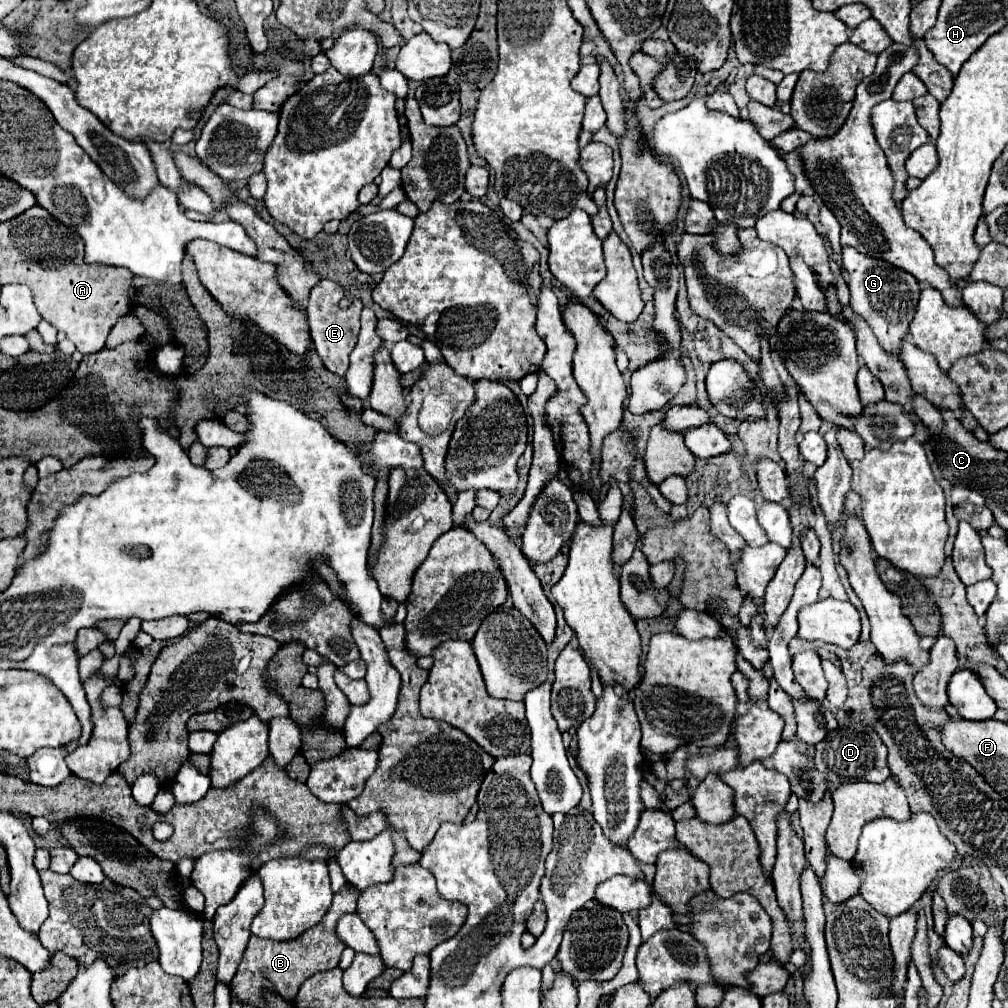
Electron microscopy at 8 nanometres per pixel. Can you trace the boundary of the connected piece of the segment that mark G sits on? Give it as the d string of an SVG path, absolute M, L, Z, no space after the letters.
M850 246L842 248L842 262L850 274L848 288L850 288L852 310L872 326L884 350L898 354L900 340L908 334L908 324L918 304L918 296L920 296L918 280L912 274L906 274L888 262L876 260L872 256L864 256L856 248L850 248Z

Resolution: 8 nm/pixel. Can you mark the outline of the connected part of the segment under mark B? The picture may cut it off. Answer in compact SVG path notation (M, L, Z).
M344 886L338 894L334 894L332 906L326 912L324 920L316 924L312 930L306 930L300 934L296 940L288 942L278 942L278 940L266 940L258 936L250 936L248 946L244 950L244 956L240 960L238 972L232 980L232 994L236 994L240 1000L248 1000L248 1004L262 1004L262 990L278 992L286 1000L294 1000L300 984L310 978L312 974L320 970L332 970L340 962L340 954L346 948L342 940L338 940L334 928L344 912L356 910L356 900L358 900L358 890L352 886Z

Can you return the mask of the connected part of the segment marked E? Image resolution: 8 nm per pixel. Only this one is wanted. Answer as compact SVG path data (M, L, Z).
M322 278L320 284L316 284L312 288L310 302L308 302L308 308L306 308L314 348L316 348L318 356L322 358L324 366L330 372L336 372L338 376L344 376L344 372L348 368L348 354L352 352L352 348L356 344L356 336L358 336L358 330L360 330L360 312L362 312L362 302L360 300L354 300L350 304L350 308L345 310L340 308L338 302L342 298L344 298L344 290L336 282Z

